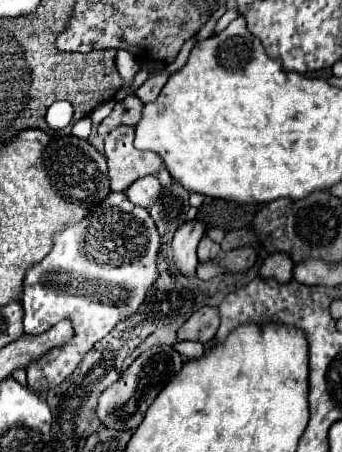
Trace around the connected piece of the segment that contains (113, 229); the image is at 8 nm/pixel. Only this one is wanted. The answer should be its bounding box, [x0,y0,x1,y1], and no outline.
[23,193,159,391]

